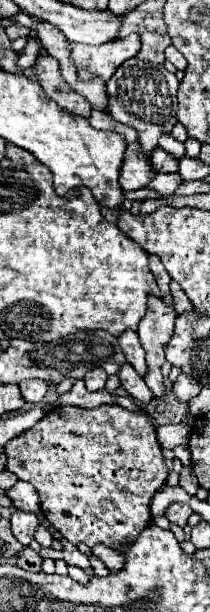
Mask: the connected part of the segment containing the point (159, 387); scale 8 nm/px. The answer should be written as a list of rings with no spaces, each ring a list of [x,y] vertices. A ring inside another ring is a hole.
[[[149,297],[149,309],[147,315],[139,321],[139,339],[143,349],[147,351],[147,377],[145,383],[153,391],[155,399],[163,399],[165,395],[165,381],[161,375],[161,365],[165,361],[165,345],[169,343],[173,335],[175,325],[175,313],[171,307],[165,305],[163,299]]]

